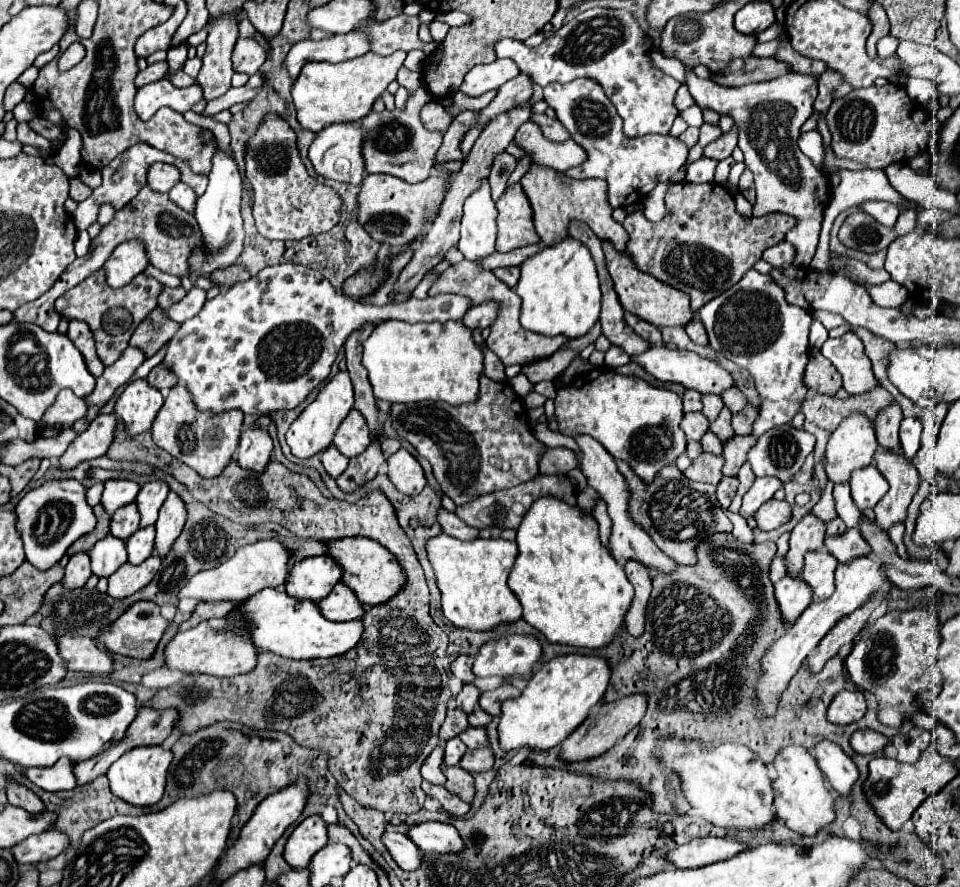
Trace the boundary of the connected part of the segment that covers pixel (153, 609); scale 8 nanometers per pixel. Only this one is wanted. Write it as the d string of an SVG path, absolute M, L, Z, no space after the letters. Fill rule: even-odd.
M135 602L131 604L115 622L111 622L101 636L97 638L97 646L113 652L113 654L121 654L121 656L131 656L131 658L149 658L157 646L157 642L161 640L165 628L169 626L169 622L161 616L159 606L155 602Z

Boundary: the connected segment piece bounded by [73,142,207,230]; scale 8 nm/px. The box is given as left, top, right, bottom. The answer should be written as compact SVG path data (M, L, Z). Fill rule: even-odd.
M140 142L130 147L124 153L119 154L115 160L111 160L111 162L101 170L101 172L103 172L103 184L101 184L99 188L95 188L93 194L91 194L87 200L79 202L79 206L77 206L75 214L73 214L73 220L75 220L77 228L79 228L79 230L85 230L89 224L93 224L93 222L97 220L97 212L99 212L99 206L101 206L103 202L111 202L111 204L119 210L119 208L123 208L131 198L135 198L137 192L145 186L147 168L149 168L153 162L173 164L173 166L179 168L180 172L186 171L187 174L181 174L181 180L183 180L185 184L189 184L189 186L197 192L197 196L201 196L201 194L205 192L205 188L207 188L207 176L205 176L205 174L195 174L195 172L189 170L189 166L182 160L175 158L169 153L157 150L146 143Z

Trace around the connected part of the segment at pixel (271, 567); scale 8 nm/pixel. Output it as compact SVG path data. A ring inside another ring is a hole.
M261 540L249 546L243 546L227 562L197 572L181 590L179 598L197 598L203 602L235 602L241 604L263 588L281 588L287 578L289 552L277 540Z

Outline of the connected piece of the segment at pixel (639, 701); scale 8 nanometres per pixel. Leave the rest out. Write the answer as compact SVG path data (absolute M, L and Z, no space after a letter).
M643 692L629 694L629 696L615 700L615 702L599 704L593 710L593 714L579 728L575 728L575 732L571 736L567 736L567 740L561 744L561 758L577 762L577 760L595 758L595 756L607 752L619 738L623 738L633 726L639 724L645 710L647 710L647 696Z

